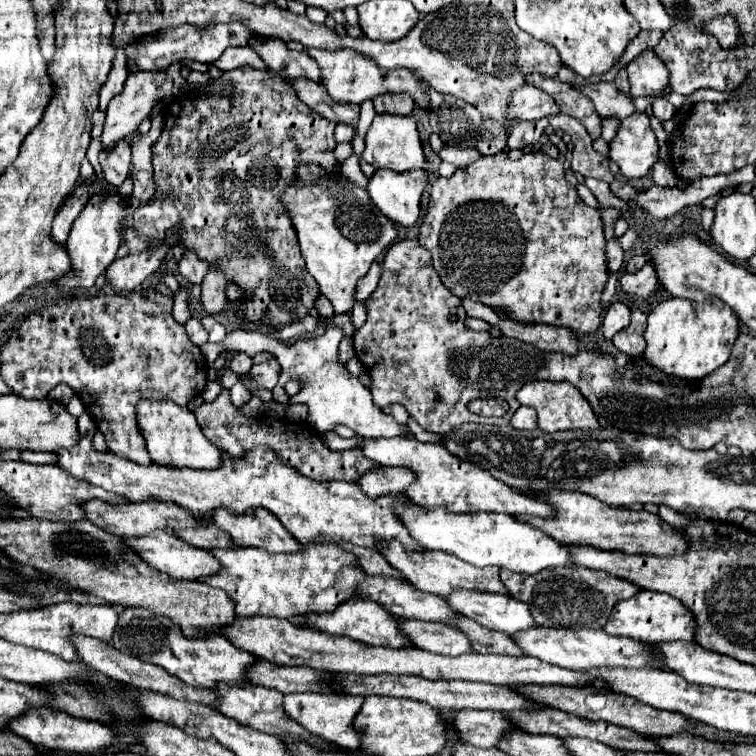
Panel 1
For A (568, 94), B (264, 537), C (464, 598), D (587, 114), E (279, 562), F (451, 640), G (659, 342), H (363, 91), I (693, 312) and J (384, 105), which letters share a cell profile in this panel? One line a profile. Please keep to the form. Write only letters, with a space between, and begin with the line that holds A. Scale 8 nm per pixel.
A D
B
C
E
F
G I
H
J

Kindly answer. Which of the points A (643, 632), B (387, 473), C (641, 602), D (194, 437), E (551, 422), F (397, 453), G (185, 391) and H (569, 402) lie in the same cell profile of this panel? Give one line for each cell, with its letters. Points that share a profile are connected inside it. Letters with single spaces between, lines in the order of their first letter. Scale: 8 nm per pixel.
A C
B
D
E H
F
G

